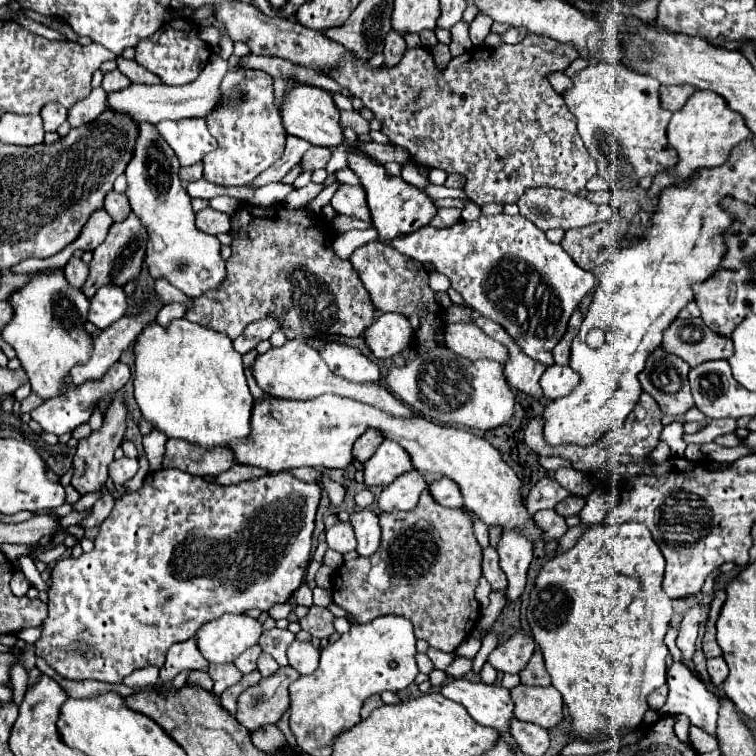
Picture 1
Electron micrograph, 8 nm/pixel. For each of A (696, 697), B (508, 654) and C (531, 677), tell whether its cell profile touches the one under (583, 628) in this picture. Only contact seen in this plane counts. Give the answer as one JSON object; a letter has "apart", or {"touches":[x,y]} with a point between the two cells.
{"A":{"touches":[666,675]},"B":{"touches":[534,639]},"C":{"touches":[544,664]}}

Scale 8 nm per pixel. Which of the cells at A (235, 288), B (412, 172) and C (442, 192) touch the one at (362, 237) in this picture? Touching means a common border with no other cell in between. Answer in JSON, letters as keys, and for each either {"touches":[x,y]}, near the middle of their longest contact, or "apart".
{"A":{"touches":[336,252]},"B":"apart","C":"apart"}

